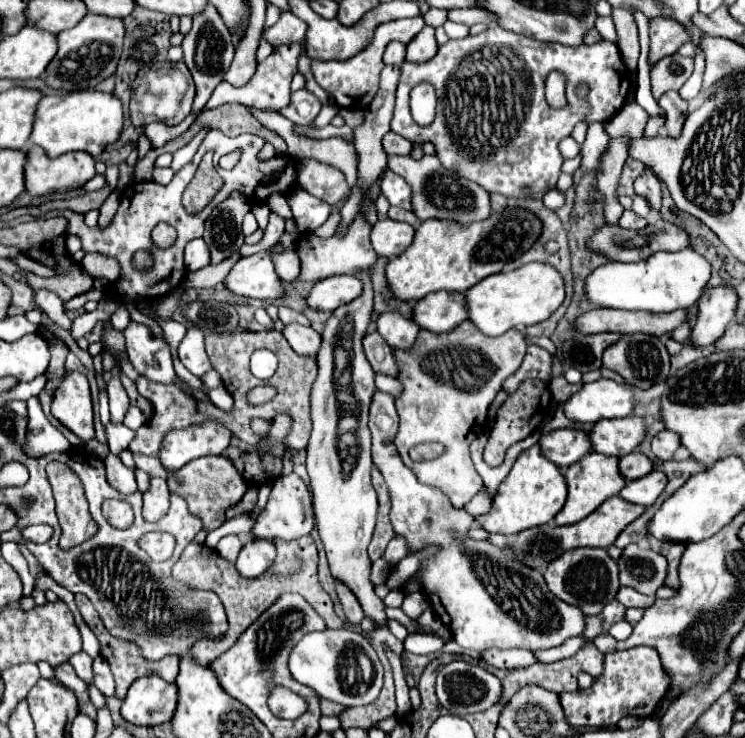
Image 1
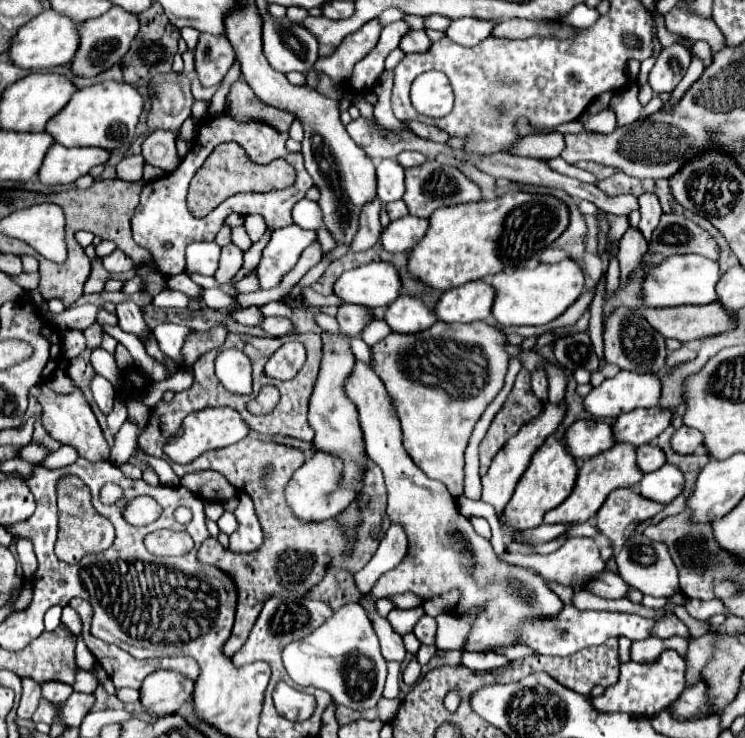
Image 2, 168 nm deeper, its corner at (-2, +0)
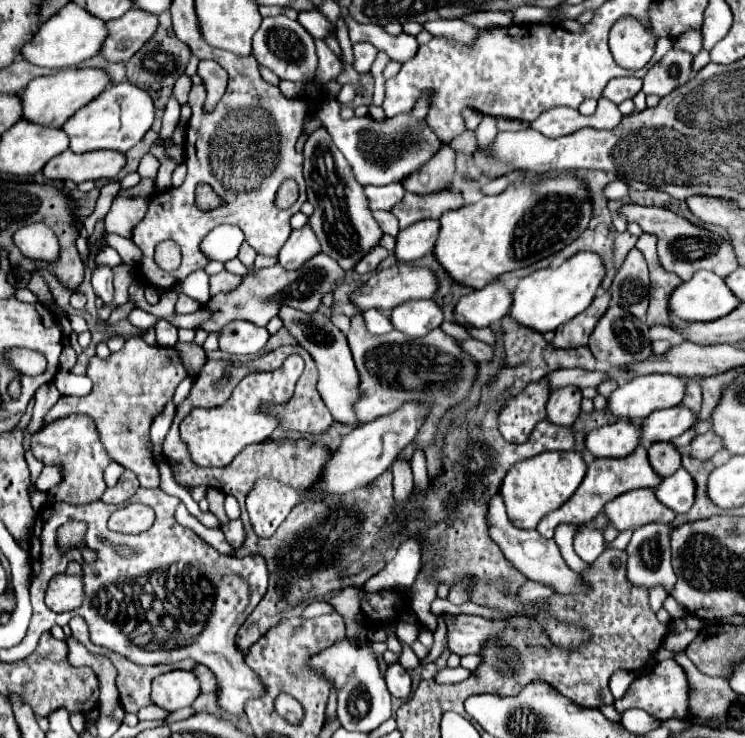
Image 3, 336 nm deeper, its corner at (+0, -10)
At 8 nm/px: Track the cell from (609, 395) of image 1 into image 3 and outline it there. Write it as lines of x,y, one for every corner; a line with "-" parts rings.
642,375
608,397
608,409
620,419
642,419
652,411
680,405
686,379
674,375

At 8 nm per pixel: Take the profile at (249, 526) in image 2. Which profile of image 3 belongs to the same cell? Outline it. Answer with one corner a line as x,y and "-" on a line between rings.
240,519
222,525
222,531
224,531
224,535
226,535
226,541
228,541
234,549
240,549
240,547
242,547
242,543
244,543
244,539
246,539
246,533
244,533
244,525
242,525

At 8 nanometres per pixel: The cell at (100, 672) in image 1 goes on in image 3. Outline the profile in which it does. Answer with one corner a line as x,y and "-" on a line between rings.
148,705
148,707
142,707
136,715
138,715
140,721
146,721
146,719
164,719
168,713
162,711
162,709
156,707
156,705

